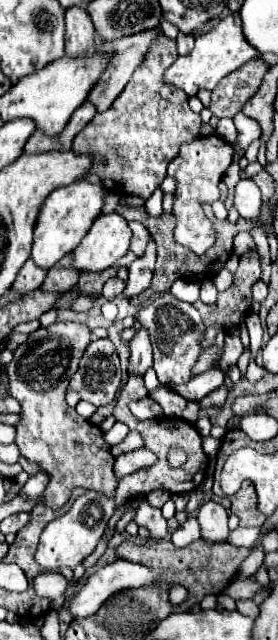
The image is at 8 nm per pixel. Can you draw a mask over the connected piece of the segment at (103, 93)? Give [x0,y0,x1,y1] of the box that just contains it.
[88,27,162,111]

